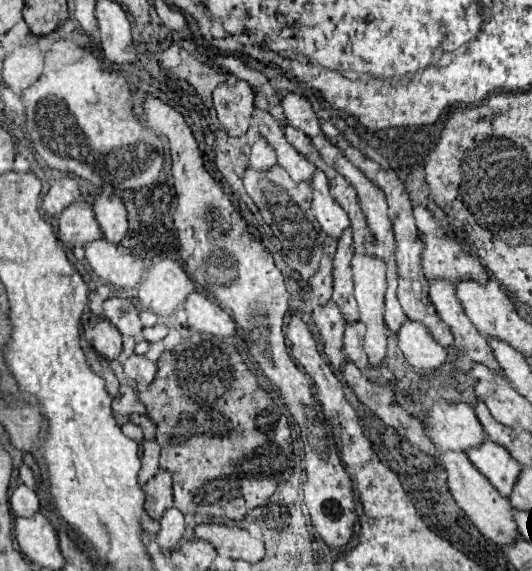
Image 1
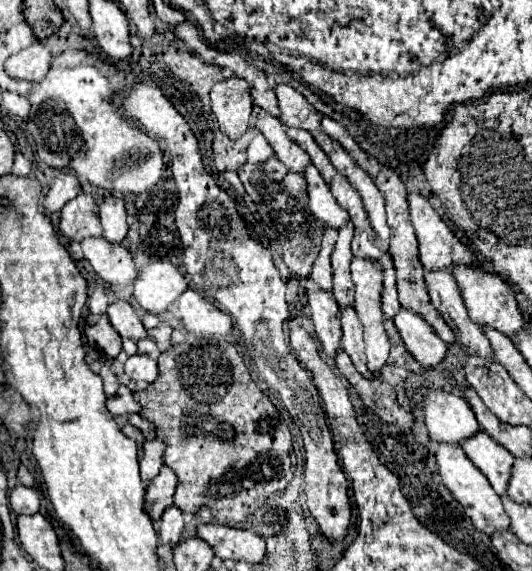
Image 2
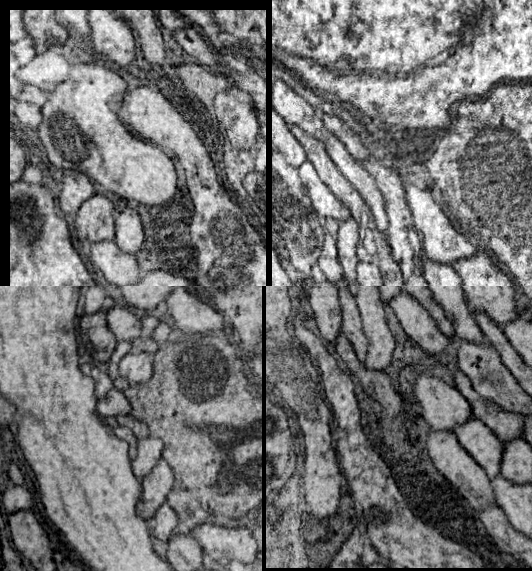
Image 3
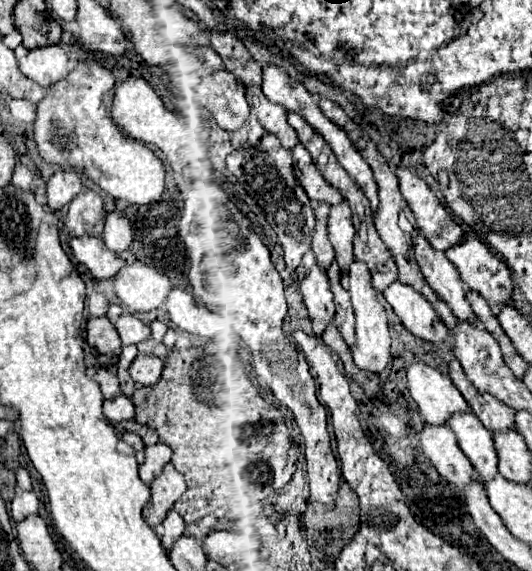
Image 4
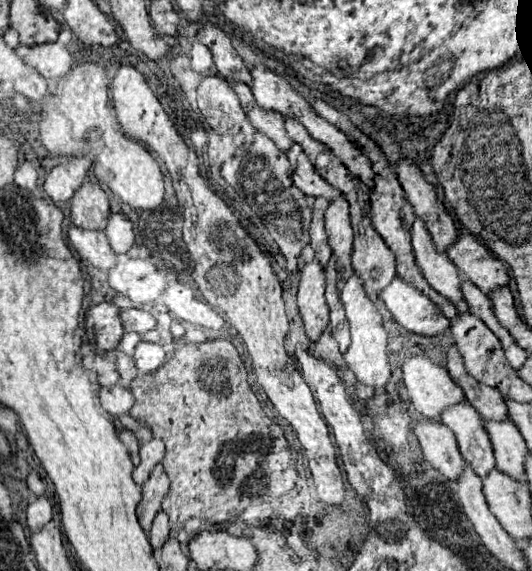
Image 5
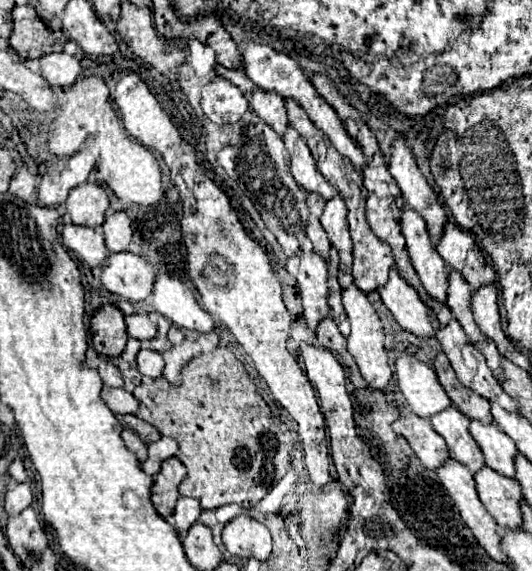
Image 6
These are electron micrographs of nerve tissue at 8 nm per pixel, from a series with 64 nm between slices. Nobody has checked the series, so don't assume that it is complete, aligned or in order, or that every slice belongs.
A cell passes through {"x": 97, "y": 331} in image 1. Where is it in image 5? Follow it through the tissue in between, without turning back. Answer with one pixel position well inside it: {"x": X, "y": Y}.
{"x": 105, "y": 328}

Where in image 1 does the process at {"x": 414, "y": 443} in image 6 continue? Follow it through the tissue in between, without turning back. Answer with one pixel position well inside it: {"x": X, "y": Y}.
{"x": 493, "y": 515}

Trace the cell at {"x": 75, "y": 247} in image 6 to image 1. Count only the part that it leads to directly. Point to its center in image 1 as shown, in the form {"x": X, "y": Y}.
{"x": 115, "y": 264}

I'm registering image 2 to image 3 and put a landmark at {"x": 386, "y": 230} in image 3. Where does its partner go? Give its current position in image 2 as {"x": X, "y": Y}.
{"x": 383, "y": 229}

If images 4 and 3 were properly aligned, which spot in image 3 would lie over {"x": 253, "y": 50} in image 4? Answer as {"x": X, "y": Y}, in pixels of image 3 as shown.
{"x": 259, "y": 67}

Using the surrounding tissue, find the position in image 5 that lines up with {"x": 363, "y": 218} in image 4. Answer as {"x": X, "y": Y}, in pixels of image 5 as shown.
{"x": 364, "y": 218}

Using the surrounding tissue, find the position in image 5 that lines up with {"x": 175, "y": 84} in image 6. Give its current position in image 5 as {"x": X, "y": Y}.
{"x": 171, "y": 79}

